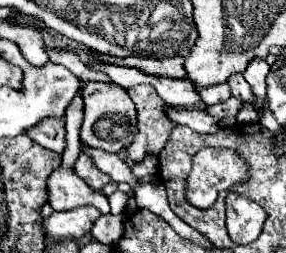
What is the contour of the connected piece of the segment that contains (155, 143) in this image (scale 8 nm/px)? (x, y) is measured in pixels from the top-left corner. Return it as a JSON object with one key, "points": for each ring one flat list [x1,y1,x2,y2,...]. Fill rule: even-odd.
{"points":[[137,85,127,89,131,101,137,107,137,125,139,131,133,139,133,143,127,147,127,155,133,161,141,161,147,153,159,155,159,151,165,147,165,141,169,133,175,129,175,123,167,119,163,99,153,91,149,85]]}

